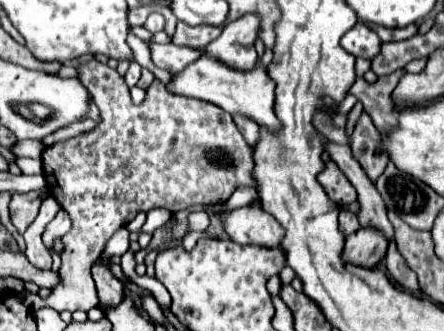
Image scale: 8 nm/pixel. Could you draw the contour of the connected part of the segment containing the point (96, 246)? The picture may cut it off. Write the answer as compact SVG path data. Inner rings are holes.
M91 59L79 65L77 71L79 71L77 77L87 87L87 91L91 91L91 97L101 111L101 123L93 131L87 131L85 135L53 143L43 151L43 171L47 189L57 199L57 203L71 215L73 227L61 239L65 243L59 269L61 283L57 283L57 287L51 289L51 295L45 299L35 295L37 299L29 301L31 293L17 293L19 299L33 311L43 307L51 307L55 311L77 311L77 309L89 311L97 307L99 297L95 291L95 283L91 279L91 265L99 259L109 237L117 229L131 223L137 213L141 211L147 213L155 207L165 207L171 213L175 213L183 209L221 205L241 185L255 189L251 175L253 151L245 143L243 135L237 131L231 115L219 109L217 105L181 95L177 97L165 91L165 85L157 79L147 89L143 103L135 105L129 97L129 87L125 85L123 77L105 63Z

